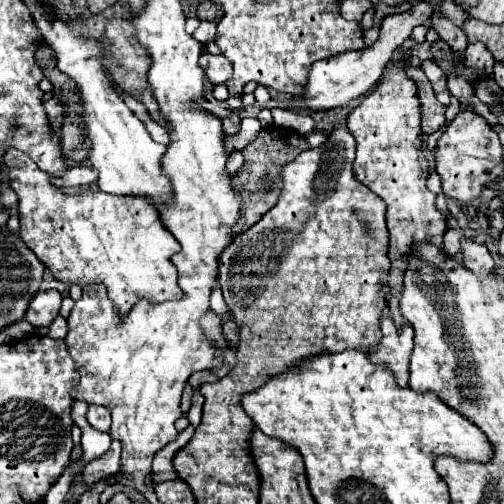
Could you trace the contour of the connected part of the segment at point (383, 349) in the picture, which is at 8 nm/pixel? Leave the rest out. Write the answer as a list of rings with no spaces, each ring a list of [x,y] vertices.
[[[382,318],[382,342],[380,346],[372,352],[374,362],[380,362],[380,366],[386,366],[396,378],[398,386],[408,384],[408,358],[412,354],[412,340],[414,340],[414,330],[410,324],[402,326],[402,332],[394,326],[392,320]]]

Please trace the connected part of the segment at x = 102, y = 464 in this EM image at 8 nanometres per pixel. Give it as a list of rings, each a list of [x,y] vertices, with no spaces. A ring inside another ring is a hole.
[[[112,440],[108,452],[92,462],[88,462],[84,468],[82,468],[82,484],[86,486],[86,490],[90,486],[94,486],[98,480],[102,478],[108,478],[112,474],[116,474],[120,470],[120,442],[118,440]]]

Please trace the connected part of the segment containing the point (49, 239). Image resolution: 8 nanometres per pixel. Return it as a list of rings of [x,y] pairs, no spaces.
[[[8,150],[4,164],[8,168],[10,188],[18,194],[20,236],[56,280],[78,284],[80,288],[92,284],[104,286],[120,318],[140,298],[154,304],[182,298],[176,282],[176,266],[170,262],[170,256],[180,246],[162,226],[154,204],[144,198],[112,196],[96,188],[80,196],[66,196],[48,182],[50,174],[42,172],[20,150]]]

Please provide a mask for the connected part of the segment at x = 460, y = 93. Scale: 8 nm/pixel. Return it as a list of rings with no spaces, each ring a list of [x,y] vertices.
[[[448,74],[448,90],[460,102],[474,96],[474,90],[472,90],[470,82],[466,82],[466,78],[462,78],[462,74]]]

